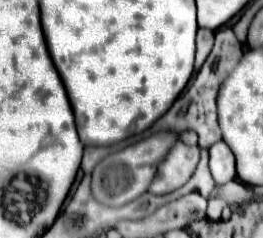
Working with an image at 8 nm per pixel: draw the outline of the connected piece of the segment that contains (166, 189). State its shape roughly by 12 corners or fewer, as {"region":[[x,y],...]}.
{"region":[[177,141],[149,191],[165,195],[195,173],[199,147]]}

